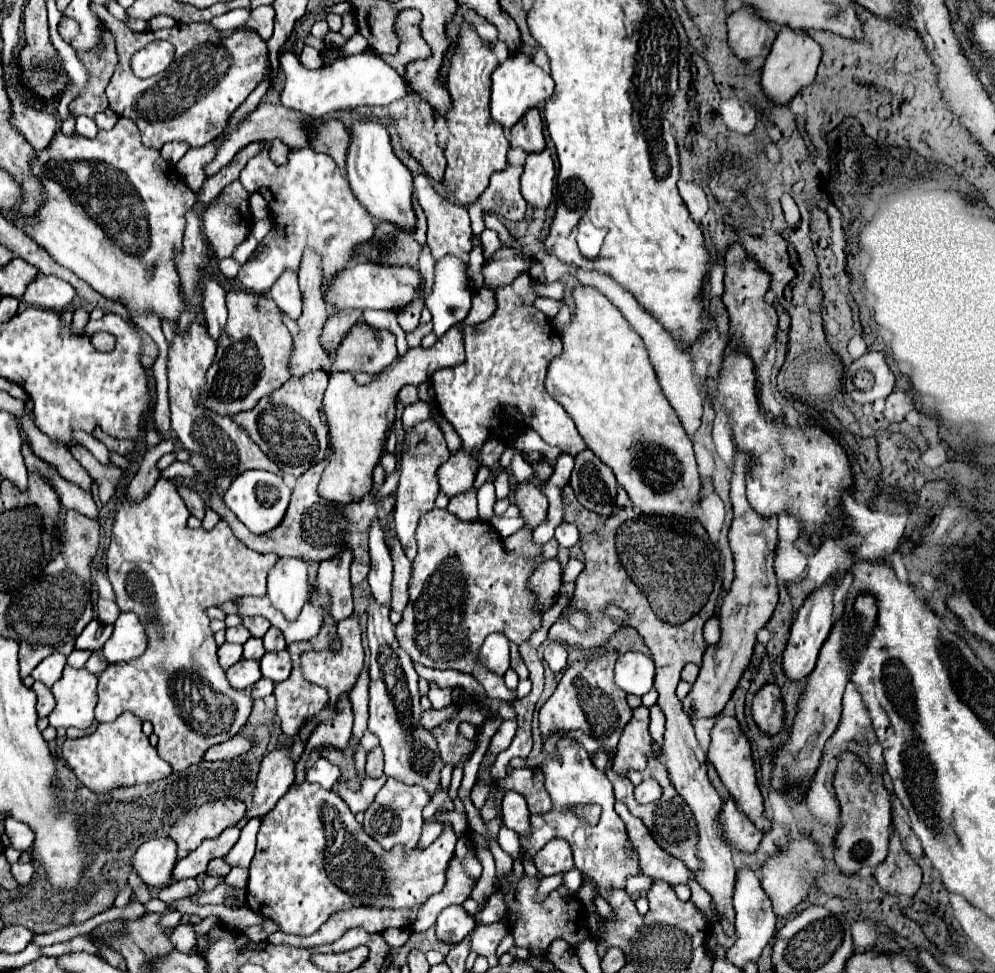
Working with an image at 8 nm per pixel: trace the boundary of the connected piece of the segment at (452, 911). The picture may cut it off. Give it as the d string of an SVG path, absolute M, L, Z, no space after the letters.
M462 905L446 907L436 921L436 935L444 943L460 943L476 927L476 919Z

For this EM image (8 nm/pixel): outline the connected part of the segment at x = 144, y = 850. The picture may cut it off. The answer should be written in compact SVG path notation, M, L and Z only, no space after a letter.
M170 837L150 839L142 843L132 855L132 867L148 887L162 889L172 883L172 869L176 865L176 843Z

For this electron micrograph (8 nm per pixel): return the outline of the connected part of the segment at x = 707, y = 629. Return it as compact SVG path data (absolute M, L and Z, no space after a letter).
M713 616L710 621L704 625L704 639L708 645L715 645L720 640L720 623L719 618Z

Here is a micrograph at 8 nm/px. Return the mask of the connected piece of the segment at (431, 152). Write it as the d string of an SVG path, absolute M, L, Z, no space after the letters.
M406 85L406 97L396 101L396 103L390 103L390 105L384 105L384 107L358 107L354 111L360 113L362 117L368 117L368 119L392 119L394 125L396 125L396 131L400 135L404 151L410 153L424 167L428 177L432 177L434 181L442 181L444 169L446 169L446 157L444 157L444 151L436 145L434 113L432 113L432 107L426 101L422 101L412 91L410 85Z

